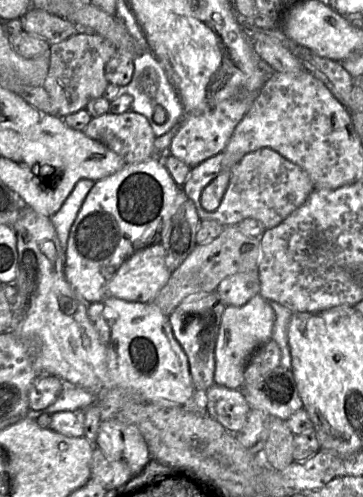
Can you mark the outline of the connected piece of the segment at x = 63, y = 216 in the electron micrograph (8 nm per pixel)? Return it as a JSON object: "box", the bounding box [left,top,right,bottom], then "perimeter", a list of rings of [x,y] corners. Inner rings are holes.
{"box":[50,179,95,251],"perimeter":[[[80,179],[62,204],[61,208],[50,217],[64,251],[67,247],[67,240],[71,226],[94,183],[95,181],[90,179]]]}

